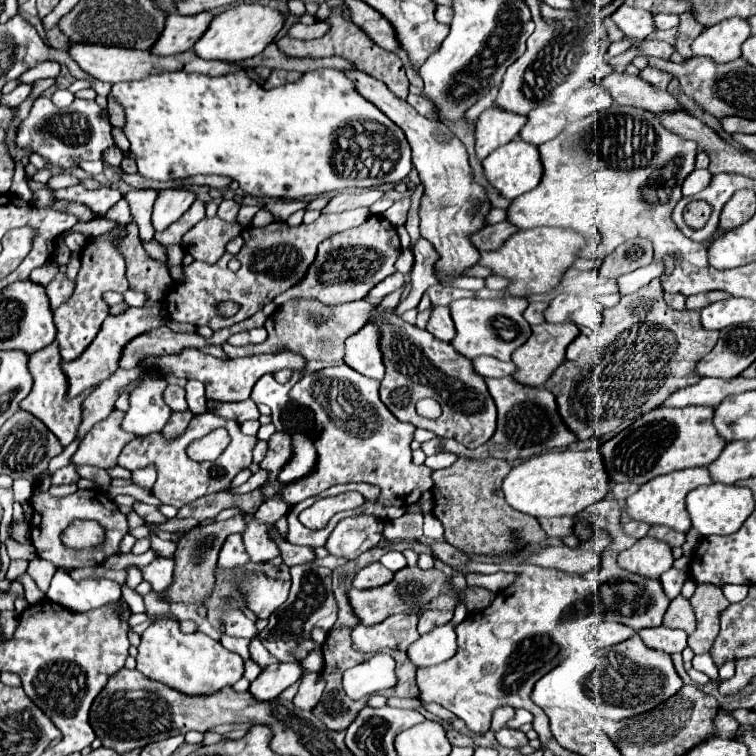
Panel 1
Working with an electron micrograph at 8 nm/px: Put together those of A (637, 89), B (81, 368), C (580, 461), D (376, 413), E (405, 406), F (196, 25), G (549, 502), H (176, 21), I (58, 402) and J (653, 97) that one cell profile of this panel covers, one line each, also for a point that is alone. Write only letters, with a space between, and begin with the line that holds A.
A J
B
C G
D
E
F H
I

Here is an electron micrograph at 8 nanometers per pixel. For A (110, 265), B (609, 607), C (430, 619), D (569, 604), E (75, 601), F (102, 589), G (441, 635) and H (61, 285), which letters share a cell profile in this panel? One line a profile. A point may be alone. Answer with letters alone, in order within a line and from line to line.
A
B D
C
E F
G
H

